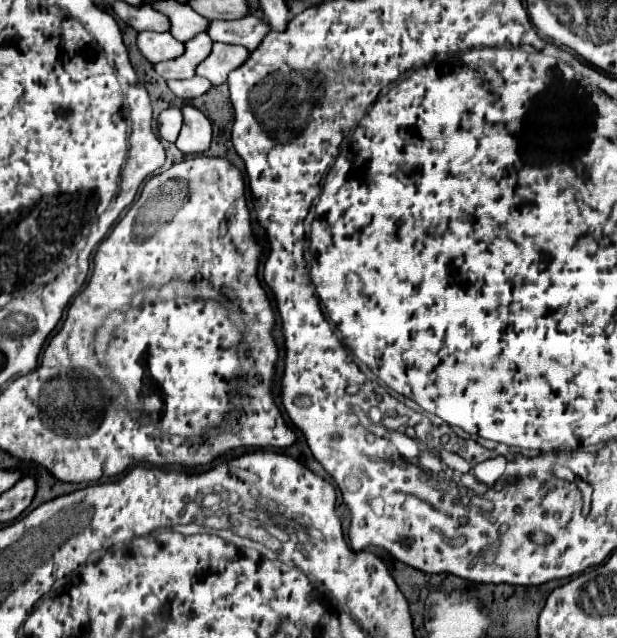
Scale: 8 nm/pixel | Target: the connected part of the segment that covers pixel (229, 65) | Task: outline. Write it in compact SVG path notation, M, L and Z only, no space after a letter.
M213 43L211 55L203 63L199 63L195 73L209 79L213 85L221 85L227 81L229 71L237 69L247 57L249 57L249 51L245 47Z

